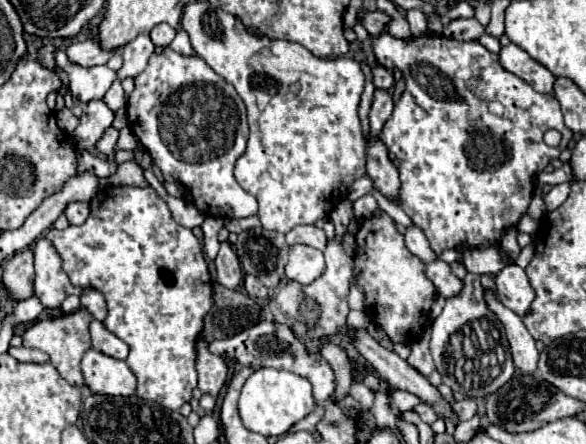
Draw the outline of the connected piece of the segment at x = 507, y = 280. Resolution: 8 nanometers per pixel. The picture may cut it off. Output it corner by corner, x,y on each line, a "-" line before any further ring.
516,263
506,265
496,275
496,293
502,299
502,303
506,303
506,307
520,317
526,315
530,303
534,301
534,289
528,283
526,271

